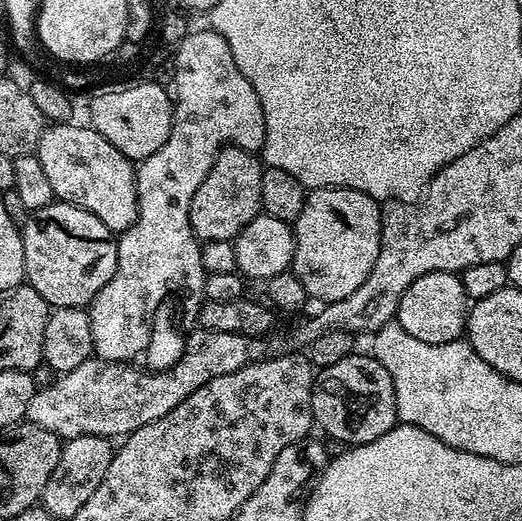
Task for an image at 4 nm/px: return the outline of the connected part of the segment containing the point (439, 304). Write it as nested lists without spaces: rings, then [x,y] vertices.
[[[432,272],[423,274],[423,278],[415,278],[411,286],[397,303],[396,323],[411,334],[411,338],[419,338],[419,342],[442,344],[462,339],[467,332],[467,313],[471,307],[463,290],[463,282],[456,272]]]

